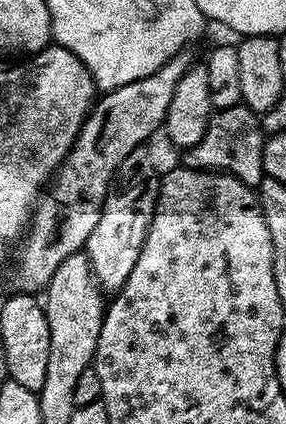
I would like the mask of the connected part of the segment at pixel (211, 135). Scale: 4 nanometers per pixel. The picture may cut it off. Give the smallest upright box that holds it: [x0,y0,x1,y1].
[183,106,266,187]

